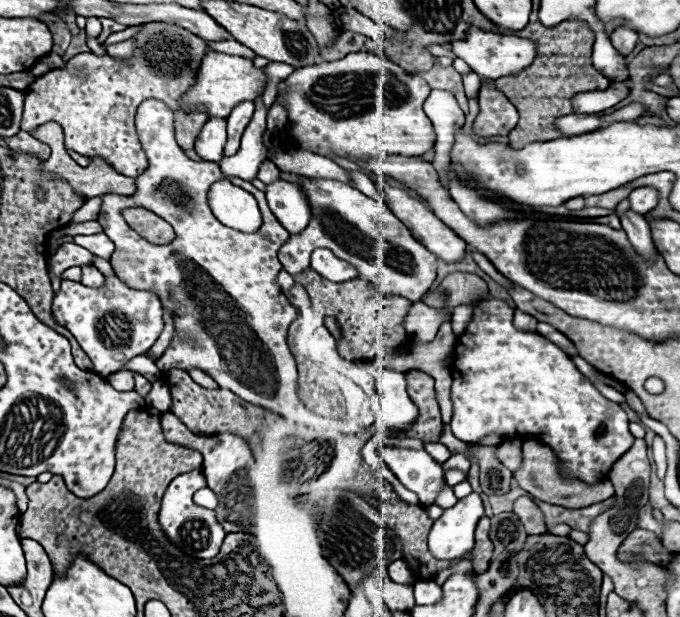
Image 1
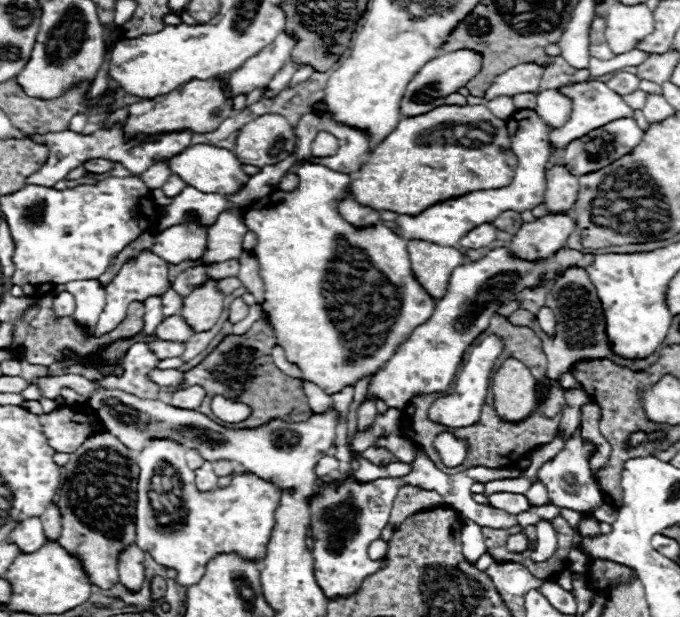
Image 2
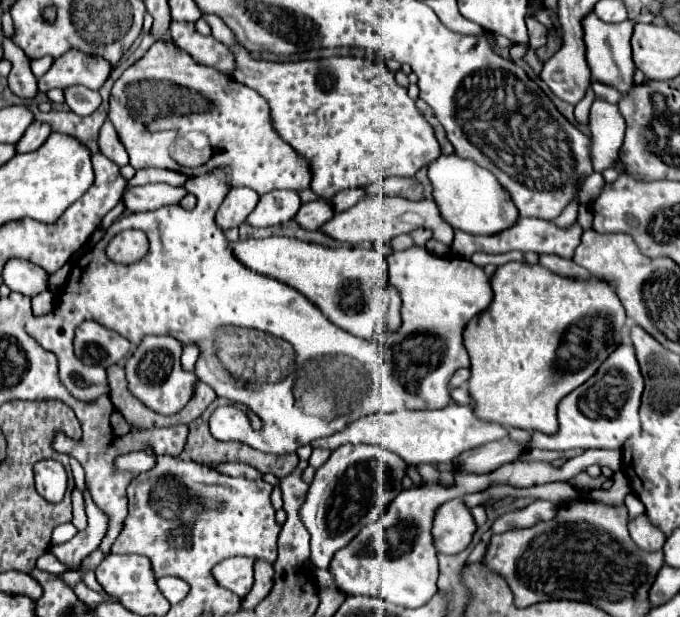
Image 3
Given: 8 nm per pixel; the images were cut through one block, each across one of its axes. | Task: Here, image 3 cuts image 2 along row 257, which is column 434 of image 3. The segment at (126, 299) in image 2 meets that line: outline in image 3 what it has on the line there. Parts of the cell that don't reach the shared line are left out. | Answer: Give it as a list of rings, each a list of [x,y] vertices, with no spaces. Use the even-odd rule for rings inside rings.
[[[204,14],[202,18],[210,24],[212,36],[234,50],[234,80],[254,88],[262,98],[268,100],[274,128],[298,152],[298,156],[306,160],[312,174],[310,190],[320,198],[328,200],[340,190],[374,184],[382,176],[414,176],[416,170],[438,158],[440,148],[430,124],[416,110],[414,100],[408,96],[408,90],[396,84],[394,74],[386,68],[384,62],[368,62],[362,58],[260,62],[252,60],[244,48],[238,48],[232,30],[226,28],[222,18],[214,14]]]

